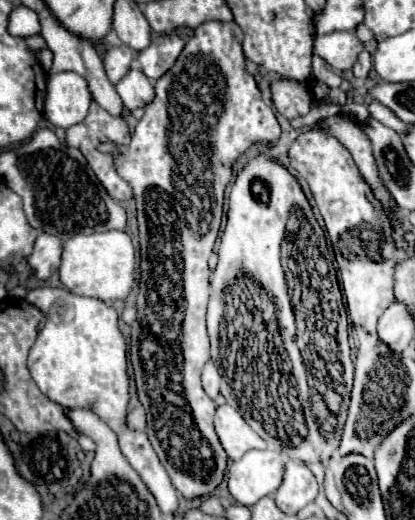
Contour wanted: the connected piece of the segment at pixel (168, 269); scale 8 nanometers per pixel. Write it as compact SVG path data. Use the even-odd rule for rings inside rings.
M204 22L200 24L192 36L186 38L186 46L180 52L178 60L174 62L174 66L156 82L156 98L146 106L146 112L142 116L142 120L136 124L134 134L132 134L132 142L130 146L116 146L116 144L100 144L100 150L104 152L116 152L116 164L118 164L118 174L132 186L134 190L134 200L138 206L138 230L140 230L140 292L138 292L138 318L132 324L132 340L130 340L130 360L134 366L134 376L136 376L136 386L138 386L138 398L142 402L142 406L146 408L148 414L148 428L146 434L162 462L162 466L166 468L174 488L186 498L186 500L194 500L194 498L202 498L212 494L220 482L224 480L226 474L226 464L228 464L228 456L214 432L214 412L216 412L216 404L206 396L202 384L200 384L200 370L202 366L210 360L210 346L208 346L208 334L206 334L206 304L208 304L208 278L210 278L210 270L208 270L208 256L212 254L216 236L218 236L218 228L220 228L220 220L222 220L222 202L224 202L224 190L232 178L232 162L248 150L250 144L254 142L276 142L280 136L280 124L276 120L276 114L272 112L270 106L264 104L258 84L256 80L246 72L246 58L242 52L242 40L244 40L244 32L240 30L240 26L236 26L236 22ZM184 118L200 118L200 126L196 126L196 122L184 122ZM168 134L188 134L188 152L184 148L184 152L176 152L180 154L180 160L174 158L172 154L172 144L170 144L170 136ZM192 146L198 146L198 152L194 156Z

